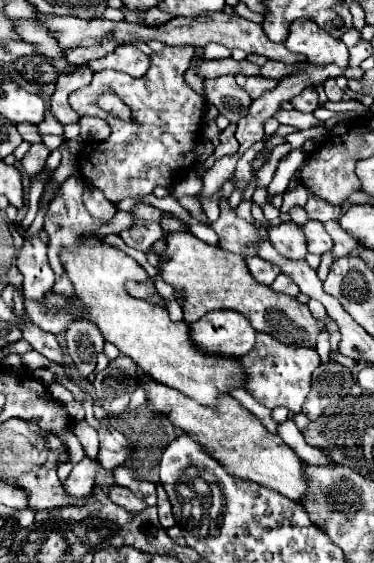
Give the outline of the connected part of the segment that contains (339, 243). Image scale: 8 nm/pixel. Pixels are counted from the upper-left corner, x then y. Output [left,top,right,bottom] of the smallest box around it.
[324,221,358,261]

